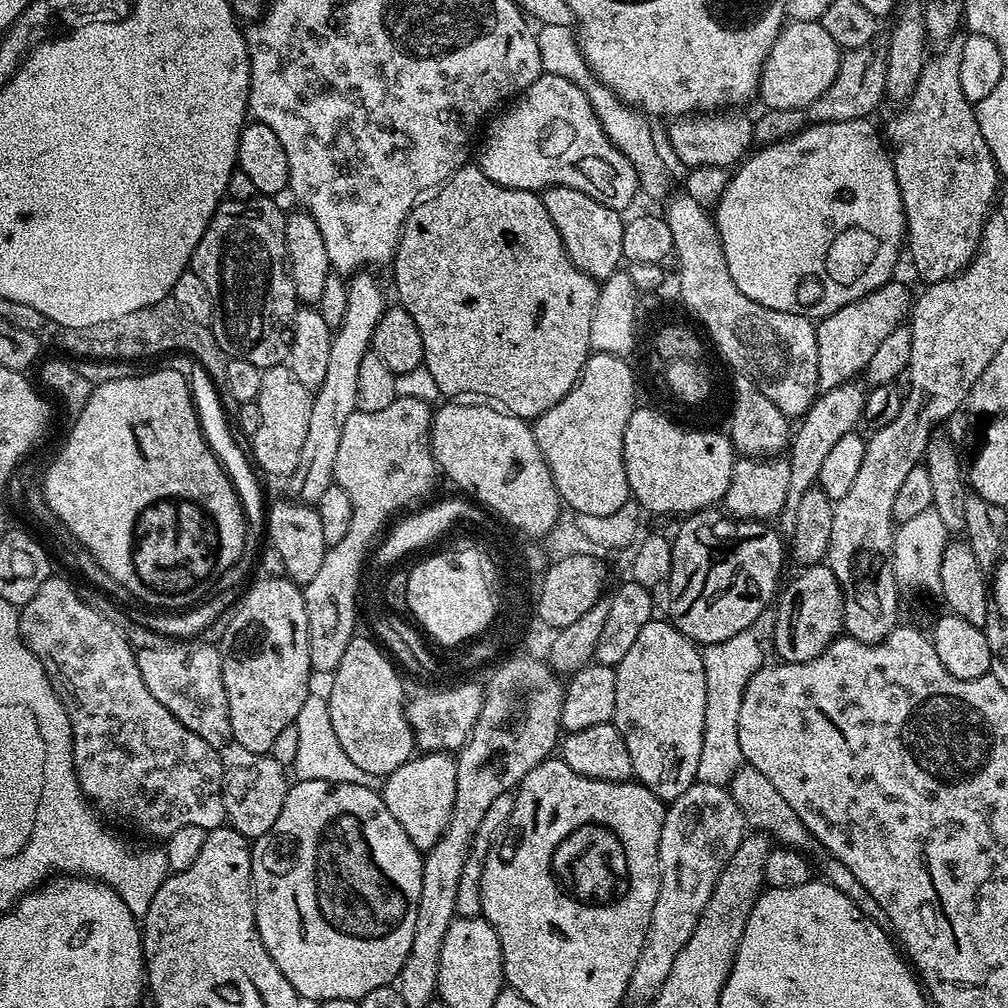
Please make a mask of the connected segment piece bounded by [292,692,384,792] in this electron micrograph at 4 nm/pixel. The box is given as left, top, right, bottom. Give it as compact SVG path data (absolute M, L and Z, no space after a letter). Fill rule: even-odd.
M310 692L306 702L296 715L295 726L298 730L298 751L295 762L292 765L292 774L300 781L330 781L332 784L352 784L365 786L366 789L383 791L384 777L369 774L359 769L350 756L342 749L338 742L334 726L331 725L329 704L327 697L323 694Z

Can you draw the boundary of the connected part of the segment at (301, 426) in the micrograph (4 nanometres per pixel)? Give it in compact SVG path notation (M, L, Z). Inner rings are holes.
M283 363L263 369L262 386L256 399L257 432L252 435L250 452L255 465L272 476L291 477L298 466L298 457L306 440L312 409L312 392ZM263 469L263 470L262 470Z

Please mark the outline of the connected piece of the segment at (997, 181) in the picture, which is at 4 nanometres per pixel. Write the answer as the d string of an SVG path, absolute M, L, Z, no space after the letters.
M956 42L941 47L936 57L929 59L918 78L918 86L903 101L896 120L888 124L888 140L896 181L904 207L906 225L906 252L912 255L912 264L923 283L946 280L963 271L977 253L980 235L994 205L1002 184L996 157L990 154L986 138L980 129L980 116L972 113L974 104L962 92L959 77L961 45Z

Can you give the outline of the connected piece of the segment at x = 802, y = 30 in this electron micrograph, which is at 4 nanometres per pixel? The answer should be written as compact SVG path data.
M792 20L773 42L764 60L764 68L760 71L758 100L768 110L794 110L810 106L810 102L818 99L830 82L834 82L841 59L842 50L817 21Z

